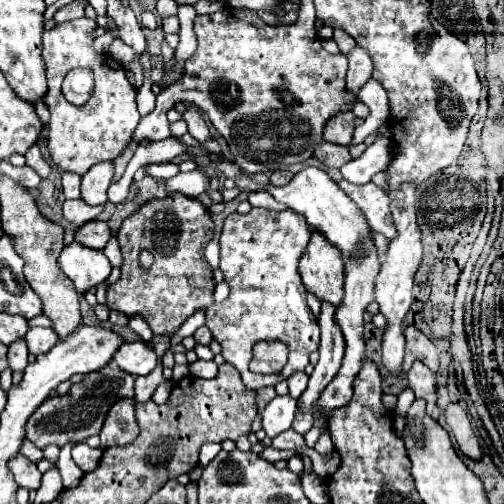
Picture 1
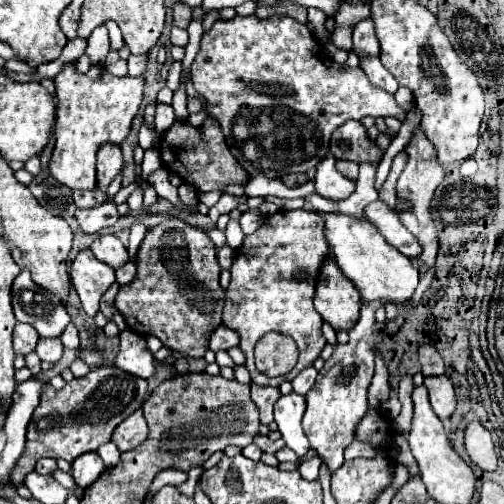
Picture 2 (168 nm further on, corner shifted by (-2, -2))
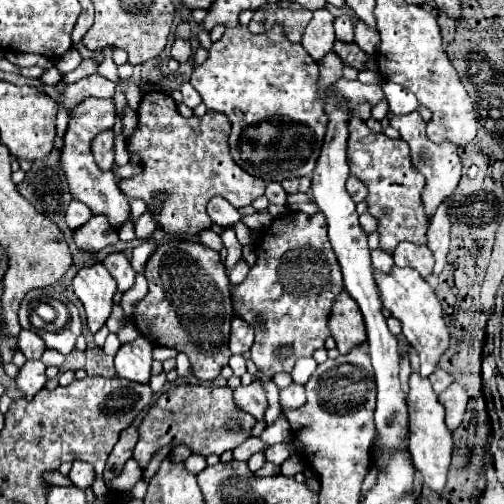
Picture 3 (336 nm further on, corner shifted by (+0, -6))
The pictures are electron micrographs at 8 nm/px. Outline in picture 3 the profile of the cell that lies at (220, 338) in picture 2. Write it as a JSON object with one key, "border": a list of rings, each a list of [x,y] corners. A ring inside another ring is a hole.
{"border":[[[238,315],[232,319],[232,333],[230,333],[230,351],[232,353],[246,353],[250,351],[254,343],[254,327],[250,323],[244,323]]]}

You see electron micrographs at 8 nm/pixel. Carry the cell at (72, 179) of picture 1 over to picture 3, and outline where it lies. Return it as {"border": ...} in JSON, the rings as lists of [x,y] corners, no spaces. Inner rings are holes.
{"border":[[[72,201],[66,209],[66,225],[70,227],[70,231],[76,231],[84,223],[88,223],[90,217],[92,217],[92,211],[88,207],[84,207],[84,203],[80,203],[80,201]]]}

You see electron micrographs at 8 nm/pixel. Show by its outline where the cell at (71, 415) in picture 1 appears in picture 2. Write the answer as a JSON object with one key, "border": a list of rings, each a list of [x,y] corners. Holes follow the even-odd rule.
{"border":[[[104,365],[92,369],[82,379],[72,379],[64,385],[64,389],[56,391],[50,385],[42,389],[42,403],[36,407],[30,423],[28,423],[28,435],[26,435],[26,449],[22,459],[12,471],[14,485],[22,485],[24,475],[34,471],[34,465],[40,457],[52,457],[52,459],[66,459],[72,463],[78,455],[96,451],[102,443],[110,441],[112,431],[118,423],[122,423],[130,413],[142,407],[144,397],[148,391],[146,379],[134,377],[114,365]]]}

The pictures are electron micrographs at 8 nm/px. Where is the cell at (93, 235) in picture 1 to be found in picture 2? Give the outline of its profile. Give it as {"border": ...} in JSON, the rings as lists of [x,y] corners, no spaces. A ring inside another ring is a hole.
{"border":[[[100,235],[90,245],[90,251],[96,255],[96,259],[108,263],[114,269],[128,261],[128,251],[126,251],[126,247],[120,243],[120,239],[116,235]]]}

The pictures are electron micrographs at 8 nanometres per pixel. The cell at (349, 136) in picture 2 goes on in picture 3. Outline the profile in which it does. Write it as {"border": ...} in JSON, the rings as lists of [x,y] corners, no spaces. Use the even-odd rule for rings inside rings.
{"border":[[[352,117],[348,123],[348,165],[354,177],[358,177],[368,187],[368,213],[378,221],[380,249],[392,255],[398,243],[410,241],[416,245],[426,245],[426,231],[430,219],[424,211],[420,193],[424,189],[424,175],[412,167],[408,143],[402,139],[388,139],[384,133],[374,133],[358,117]]]}

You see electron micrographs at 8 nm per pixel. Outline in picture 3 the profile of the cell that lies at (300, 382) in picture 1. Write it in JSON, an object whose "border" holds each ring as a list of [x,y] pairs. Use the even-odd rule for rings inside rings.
{"border":[[[302,357],[302,359],[298,359],[296,361],[296,367],[292,369],[292,379],[296,381],[296,383],[308,383],[308,379],[310,379],[310,375],[314,373],[314,369],[316,369],[316,361],[314,361],[314,357]]]}

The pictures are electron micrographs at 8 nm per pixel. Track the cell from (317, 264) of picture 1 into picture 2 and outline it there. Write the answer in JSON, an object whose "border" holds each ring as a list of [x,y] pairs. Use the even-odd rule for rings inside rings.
{"border":[[[328,257],[318,275],[314,307],[334,329],[350,329],[358,321],[360,295],[354,283],[342,275],[332,257]]]}

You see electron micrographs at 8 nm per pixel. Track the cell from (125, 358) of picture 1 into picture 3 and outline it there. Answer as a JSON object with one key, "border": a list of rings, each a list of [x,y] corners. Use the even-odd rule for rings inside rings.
{"border":[[[138,339],[134,343],[126,343],[114,357],[116,375],[136,381],[148,383],[150,381],[150,367],[152,367],[152,343],[148,339]]]}

